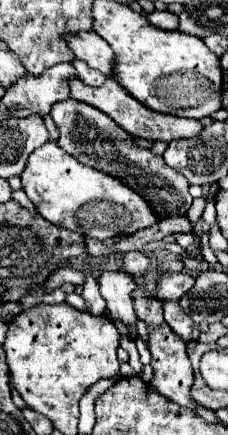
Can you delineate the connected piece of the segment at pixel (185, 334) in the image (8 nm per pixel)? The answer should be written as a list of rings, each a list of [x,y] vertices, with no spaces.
[[[165,303],[165,323],[171,327],[175,335],[179,335],[185,341],[191,341],[191,331],[193,331],[193,321],[181,311],[179,303]]]

